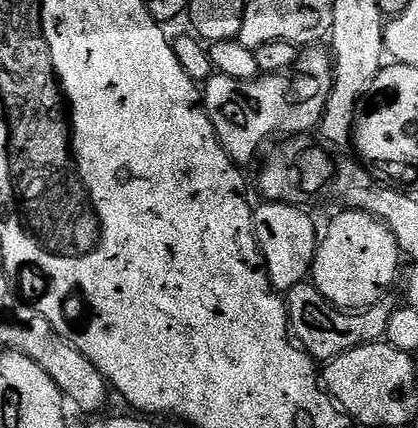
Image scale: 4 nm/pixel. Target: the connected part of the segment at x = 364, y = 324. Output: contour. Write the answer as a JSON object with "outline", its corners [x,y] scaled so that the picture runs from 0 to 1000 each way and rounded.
{"outline":[[[739,657],[708,664],[682,680],[684,736],[694,743],[694,778],[711,806],[754,841],[787,841],[813,834],[854,808],[885,799],[911,799],[923,787],[928,748],[947,720],[933,701],[902,706],[871,724],[830,729],[797,715]]]}

